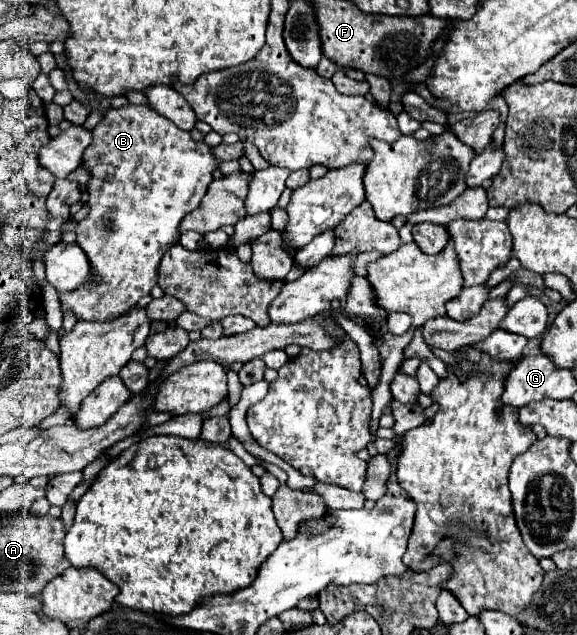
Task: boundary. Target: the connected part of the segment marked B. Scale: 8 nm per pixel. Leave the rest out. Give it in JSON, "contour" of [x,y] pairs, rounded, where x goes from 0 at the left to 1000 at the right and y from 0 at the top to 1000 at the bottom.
{"contour":[[[224,162],[224,165],[213,165],[213,169],[206,169],[206,172],[196,172],[196,169],[192,169],[192,172],[182,178],[182,184],[175,187],[175,194],[161,203],[161,209],[165,209],[165,225],[158,225],[158,231],[151,231],[151,241],[144,244],[144,260],[147,260],[147,263],[158,269],[158,276],[161,276],[161,279],[154,282],[154,288],[151,288],[158,335],[151,339],[151,345],[144,345],[144,348],[137,351],[137,357],[130,361],[130,367],[133,367],[133,386],[151,398],[151,405],[154,405],[154,411],[158,411],[158,417],[161,417],[161,424],[165,424],[165,439],[172,443],[172,449],[168,449],[165,455],[144,452],[144,455],[133,455],[130,461],[120,461],[120,465],[109,461],[109,465],[102,465],[102,471],[106,471],[106,487],[123,487],[123,490],[130,490],[137,502],[180,507],[185,502],[192,502],[192,499],[201,501],[224,490],[237,479],[241,471],[258,465],[262,455],[272,449],[272,443],[276,443],[276,414],[279,414],[282,402],[289,398],[289,392],[310,380],[310,373],[314,373],[314,370],[310,370],[310,351],[317,348],[317,342],[321,342],[324,335],[331,335],[338,326],[345,326],[345,320],[348,320],[348,313],[352,313],[352,307],[355,307],[362,288],[369,285],[366,272],[369,272],[369,266],[376,266],[376,254],[366,247],[366,235],[362,235],[352,222],[334,222],[324,206],[310,203],[300,191],[289,191],[289,184],[269,178],[269,175],[258,172],[255,165],[227,165],[227,162]]]}

